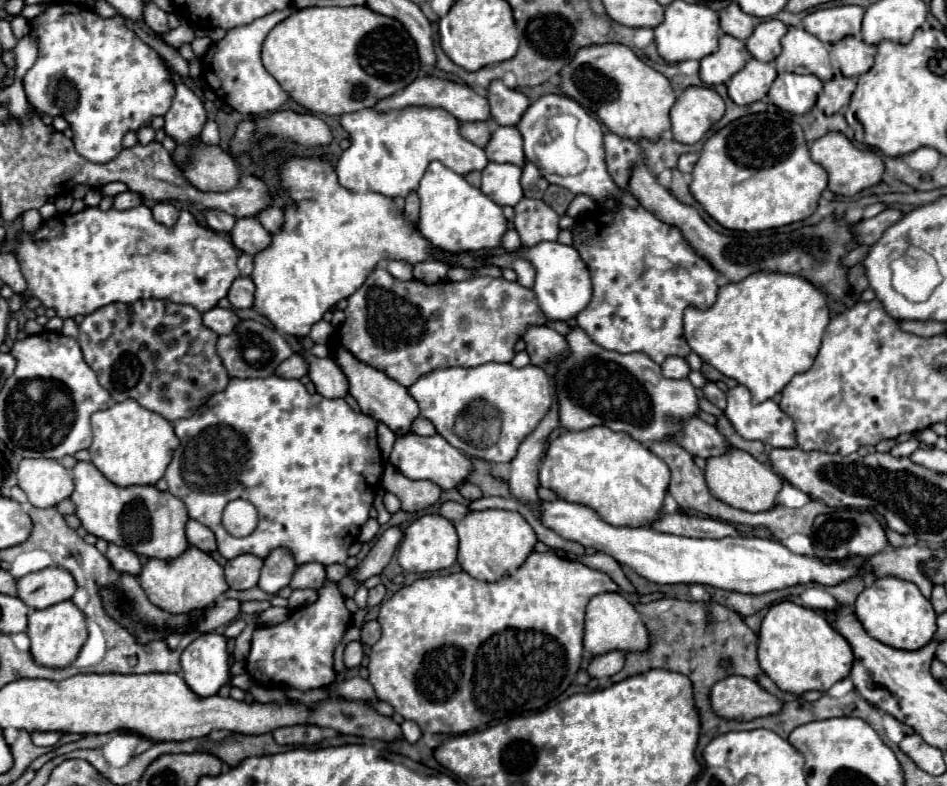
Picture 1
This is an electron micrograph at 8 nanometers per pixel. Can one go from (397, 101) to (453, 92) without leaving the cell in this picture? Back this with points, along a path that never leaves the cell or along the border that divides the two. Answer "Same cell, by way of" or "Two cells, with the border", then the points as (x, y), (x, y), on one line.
Same cell, by way of (434, 100)

